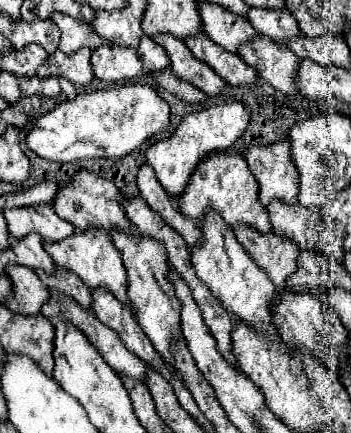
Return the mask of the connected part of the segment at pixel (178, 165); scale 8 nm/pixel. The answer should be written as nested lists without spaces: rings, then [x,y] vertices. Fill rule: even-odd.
[[[227,100],[225,104],[187,114],[181,120],[181,124],[177,126],[177,130],[173,132],[171,138],[159,140],[153,146],[149,146],[149,150],[145,152],[147,162],[157,172],[157,180],[163,184],[167,194],[175,196],[175,198],[179,194],[183,194],[183,190],[187,186],[187,180],[189,180],[191,172],[195,170],[195,166],[207,154],[211,154],[215,150],[231,148],[235,144],[235,140],[239,140],[239,136],[247,130],[249,118],[251,118],[251,112],[247,112],[245,104],[241,104],[239,100]]]

